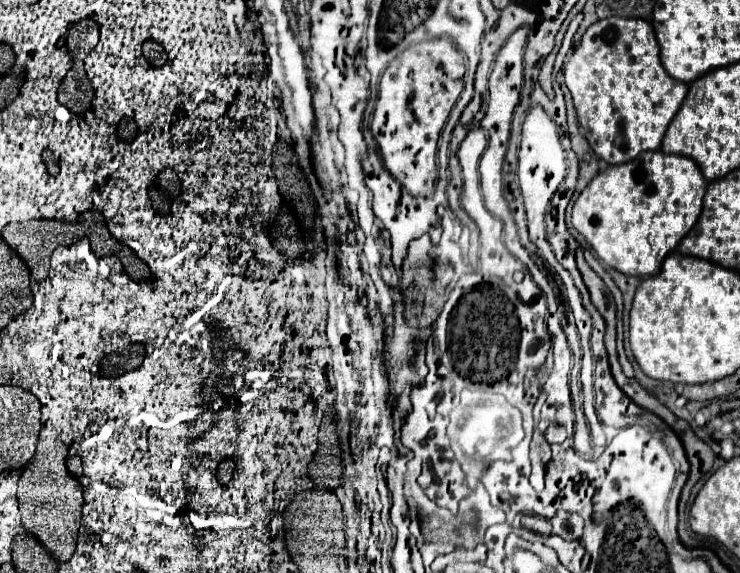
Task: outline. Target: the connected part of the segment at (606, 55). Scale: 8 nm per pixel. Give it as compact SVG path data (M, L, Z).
M607 17L593 23L585 31L581 43L573 49L571 59L563 67L563 73L565 85L573 95L577 119L585 129L585 137L595 155L609 165L629 163L643 151L657 151L661 147L669 121L679 111L687 95L687 85L669 77L663 69L659 59L659 43L655 39L653 27L643 19Z

